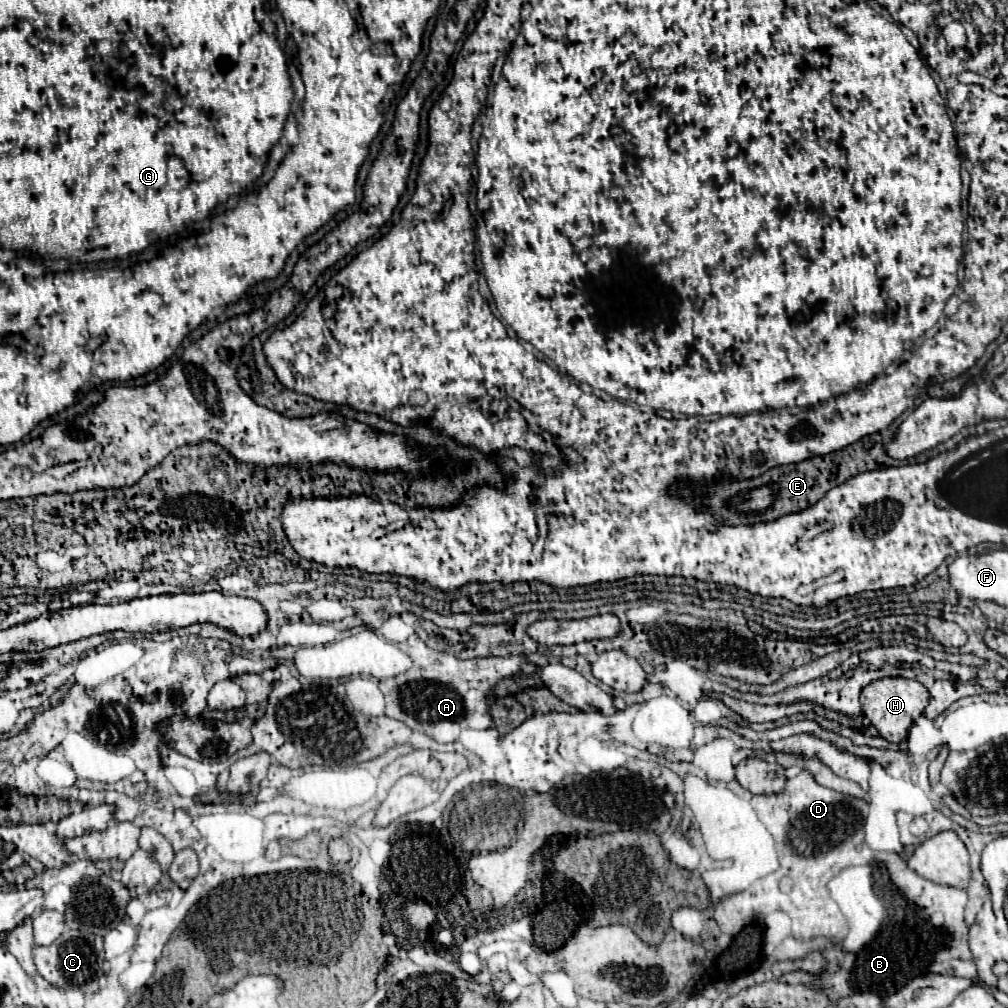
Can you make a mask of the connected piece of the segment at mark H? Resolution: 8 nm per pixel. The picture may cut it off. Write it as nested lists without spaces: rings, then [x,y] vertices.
[[[882,677],[866,685],[860,693],[860,703],[862,703],[862,713],[870,719],[870,723],[878,729],[878,735],[884,737],[890,743],[900,743],[906,739],[910,725],[914,723],[916,717],[920,717],[930,701],[928,689],[918,683],[916,679],[906,679],[906,677]]]

